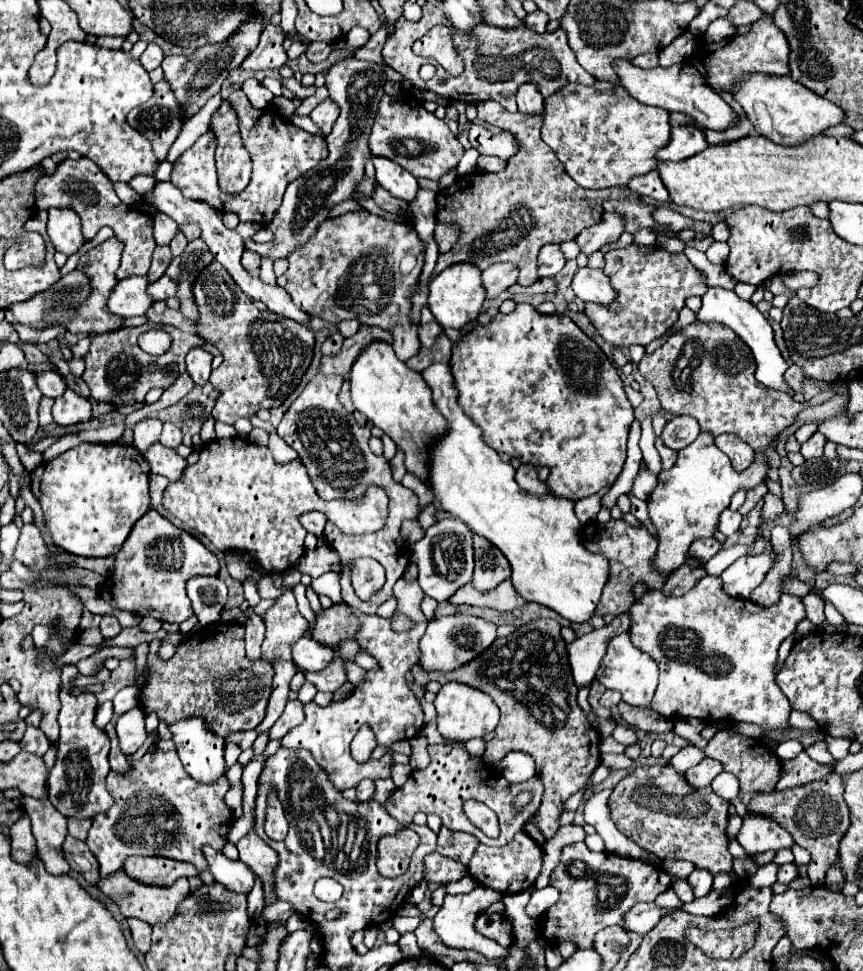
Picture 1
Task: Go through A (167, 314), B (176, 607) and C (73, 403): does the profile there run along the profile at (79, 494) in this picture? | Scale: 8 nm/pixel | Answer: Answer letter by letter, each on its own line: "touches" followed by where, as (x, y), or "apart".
A: apart
B: touches (130, 531)
C: apart

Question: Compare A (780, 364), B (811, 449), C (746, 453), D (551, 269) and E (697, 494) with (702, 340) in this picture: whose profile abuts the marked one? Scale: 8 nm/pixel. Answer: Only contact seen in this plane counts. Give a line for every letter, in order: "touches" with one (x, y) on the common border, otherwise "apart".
A: touches (751, 354)
B: apart
C: touches (740, 438)
D: apart
E: touches (708, 432)

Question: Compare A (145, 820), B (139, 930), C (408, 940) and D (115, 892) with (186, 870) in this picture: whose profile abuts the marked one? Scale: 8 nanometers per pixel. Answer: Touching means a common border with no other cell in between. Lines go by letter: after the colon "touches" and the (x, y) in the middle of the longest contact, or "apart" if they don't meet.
A: touches (165, 857)
B: apart
C: apart
D: touches (150, 884)

